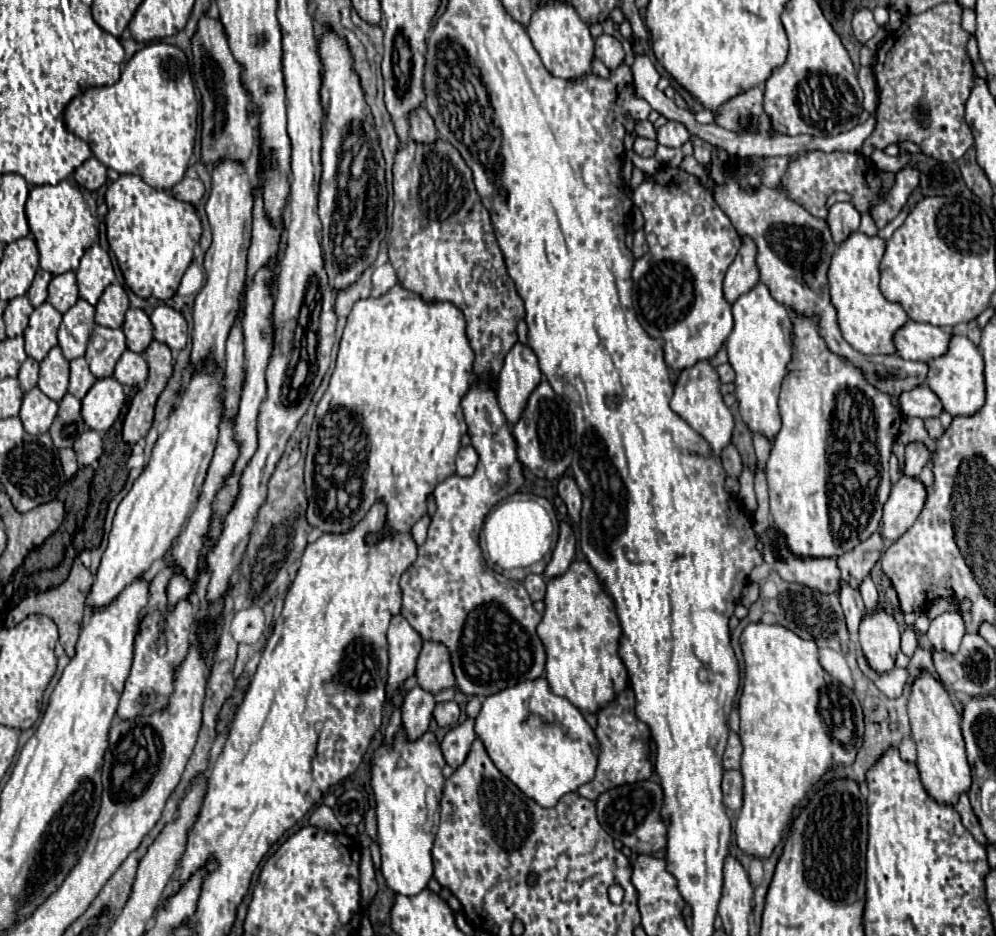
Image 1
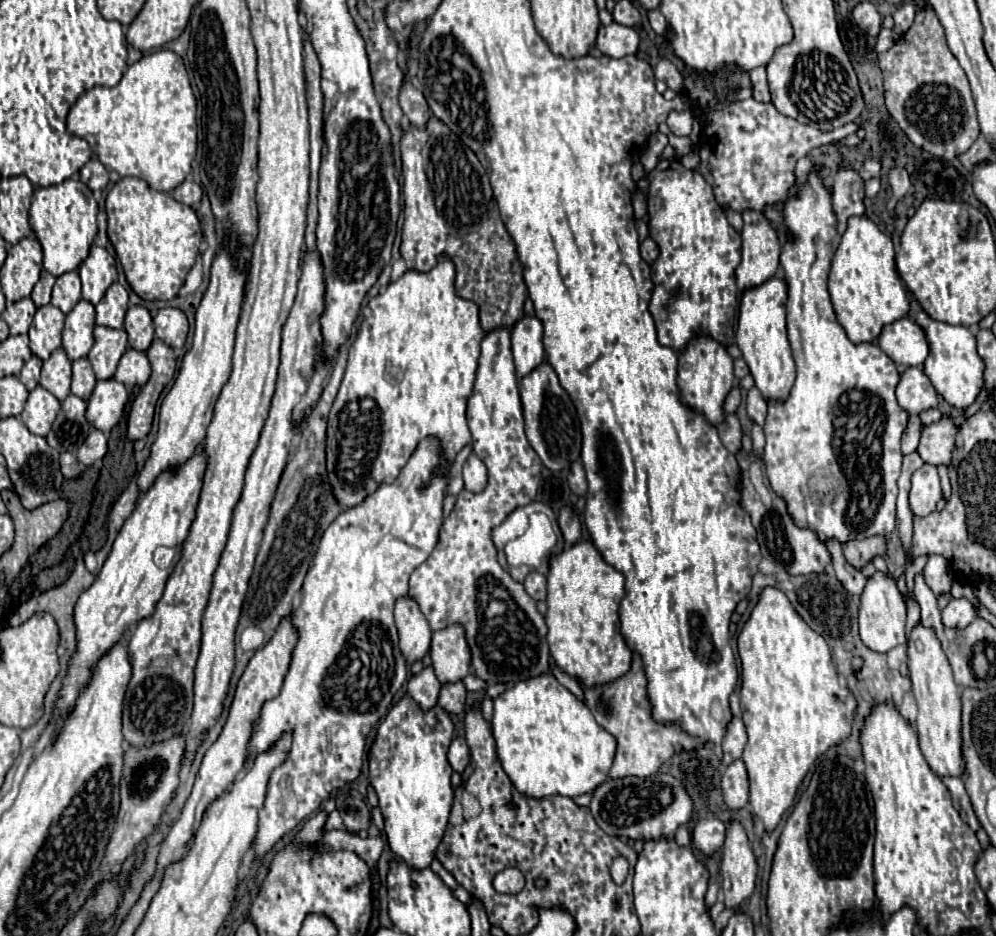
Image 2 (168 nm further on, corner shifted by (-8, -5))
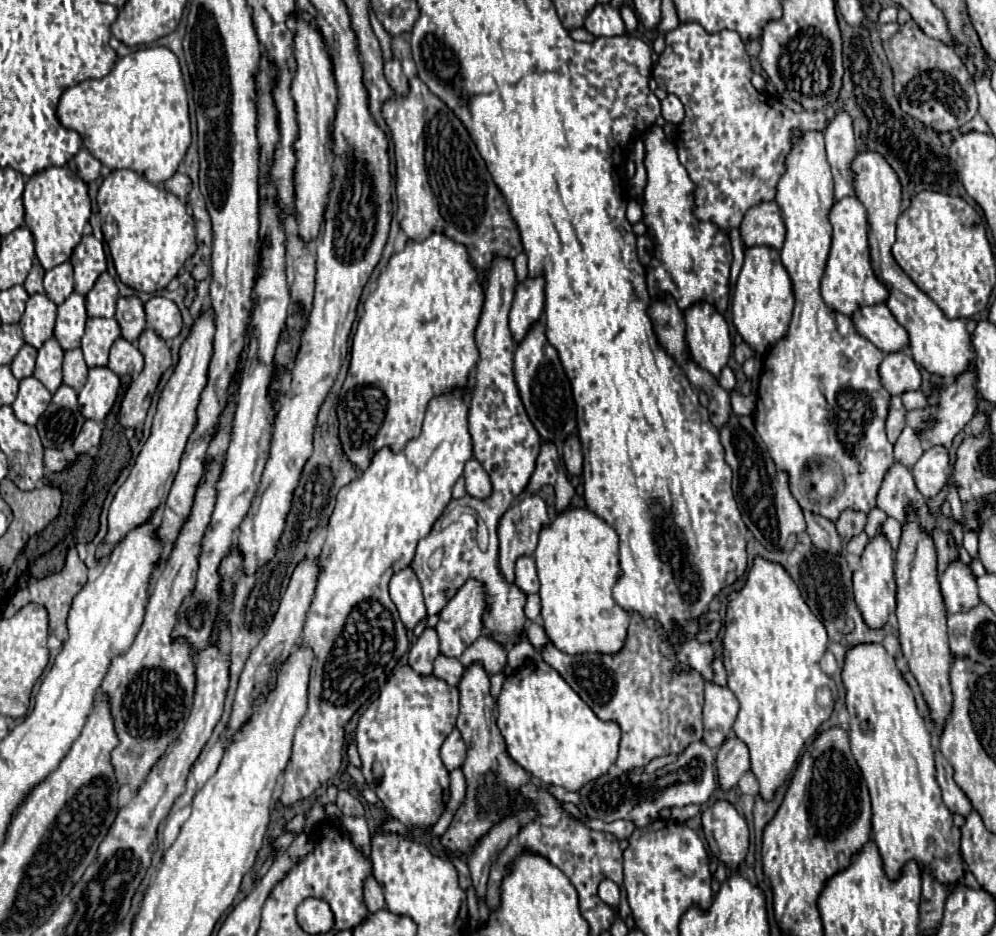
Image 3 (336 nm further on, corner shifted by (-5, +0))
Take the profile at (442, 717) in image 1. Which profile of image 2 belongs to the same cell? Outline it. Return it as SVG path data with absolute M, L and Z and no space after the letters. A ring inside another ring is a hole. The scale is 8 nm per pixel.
M462 681L442 685L438 705L444 707L448 713L462 713L464 701L466 701L466 687L464 687Z

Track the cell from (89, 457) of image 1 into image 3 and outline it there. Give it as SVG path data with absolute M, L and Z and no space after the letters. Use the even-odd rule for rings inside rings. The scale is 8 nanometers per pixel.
M87 420L83 424L81 434L73 442L73 450L75 450L75 454L87 454L93 448L99 448L99 442L101 442L101 424Z

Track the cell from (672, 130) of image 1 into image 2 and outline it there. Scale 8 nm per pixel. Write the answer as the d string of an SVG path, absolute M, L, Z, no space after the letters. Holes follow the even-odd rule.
M672 111L668 115L668 127L672 133L676 135L690 135L692 131L692 123L694 123L694 117L690 111Z

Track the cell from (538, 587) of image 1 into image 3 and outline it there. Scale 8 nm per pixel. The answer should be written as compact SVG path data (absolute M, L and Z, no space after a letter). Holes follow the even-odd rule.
M523 556L523 558L517 560L517 566L515 566L515 584L525 594L539 592L539 578L537 578L537 568L535 568L535 560L533 558Z

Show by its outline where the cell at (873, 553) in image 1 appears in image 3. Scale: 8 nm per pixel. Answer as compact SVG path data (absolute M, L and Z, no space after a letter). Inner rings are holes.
M845 510L841 516L839 516L839 522L835 522L837 526L837 532L839 536L847 542L851 540L853 536L861 534L865 530L865 524L867 524L867 516L865 514L855 514L851 510Z

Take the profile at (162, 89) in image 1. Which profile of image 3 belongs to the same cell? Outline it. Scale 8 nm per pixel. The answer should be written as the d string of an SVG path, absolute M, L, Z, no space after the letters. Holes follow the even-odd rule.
M151 46L131 52L125 58L119 58L105 78L85 80L77 86L67 88L57 106L57 116L65 128L79 132L85 148L103 166L111 170L133 170L137 174L143 174L151 184L161 184L169 180L177 172L177 166L183 162L185 152L191 144L189 104L181 78L179 60L169 48L163 46Z

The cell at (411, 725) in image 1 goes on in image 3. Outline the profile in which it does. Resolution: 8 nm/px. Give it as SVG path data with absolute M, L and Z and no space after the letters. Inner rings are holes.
M425 628L425 632L419 636L417 642L411 644L409 650L409 666L419 676L429 676L433 672L433 662L439 656L439 640L435 630Z

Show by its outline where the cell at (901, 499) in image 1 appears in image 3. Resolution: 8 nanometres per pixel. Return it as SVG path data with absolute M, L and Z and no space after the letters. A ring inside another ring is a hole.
M933 446L925 450L925 454L913 466L913 478L917 490L925 498L935 498L939 490L947 484L947 474L945 474L947 464L949 464L949 452L943 450L943 446Z

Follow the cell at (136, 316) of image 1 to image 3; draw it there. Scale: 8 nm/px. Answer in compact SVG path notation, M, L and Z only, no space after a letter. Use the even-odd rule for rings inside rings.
M137 296L119 298L115 318L121 326L121 336L129 342L135 342L145 330L145 308Z

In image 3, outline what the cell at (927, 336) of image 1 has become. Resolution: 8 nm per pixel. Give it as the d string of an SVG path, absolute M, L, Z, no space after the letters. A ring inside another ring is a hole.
M887 304L865 306L853 314L853 324L861 336L871 340L883 352L899 352L909 346L907 330L895 320Z

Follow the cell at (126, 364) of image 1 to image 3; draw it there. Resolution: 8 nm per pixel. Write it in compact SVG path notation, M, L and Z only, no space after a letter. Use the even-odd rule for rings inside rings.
M119 338L109 354L109 370L113 370L117 376L137 376L143 370L143 356L139 348L133 342L127 342L125 338Z

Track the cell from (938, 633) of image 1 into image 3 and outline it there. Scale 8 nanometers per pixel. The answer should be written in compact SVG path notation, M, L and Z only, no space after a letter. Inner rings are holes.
M959 560L951 562L949 568L945 570L945 574L939 576L939 584L941 584L945 610L949 614L967 612L967 610L971 610L973 606L979 604L975 576Z

